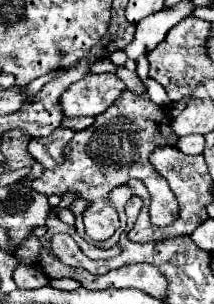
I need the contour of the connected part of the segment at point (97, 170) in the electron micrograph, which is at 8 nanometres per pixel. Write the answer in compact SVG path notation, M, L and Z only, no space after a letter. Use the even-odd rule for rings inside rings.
M125 90L121 102L115 102L105 114L97 116L91 128L75 132L71 142L65 146L63 164L45 170L35 180L19 180L17 184L33 188L43 196L51 194L61 196L67 190L75 190L79 192L79 198L91 200L91 208L85 212L85 232L91 240L103 242L109 240L117 230L117 212L107 202L109 192L115 186L125 184L129 178L139 178L151 194L151 206L149 206L151 224L169 226L177 220L177 200L173 198L173 192L169 190L165 178L161 178L161 174L157 174L153 166L149 166L149 154L157 146L175 146L175 144L177 136L171 130L171 118L167 110L159 108L149 98L139 98L133 92Z

